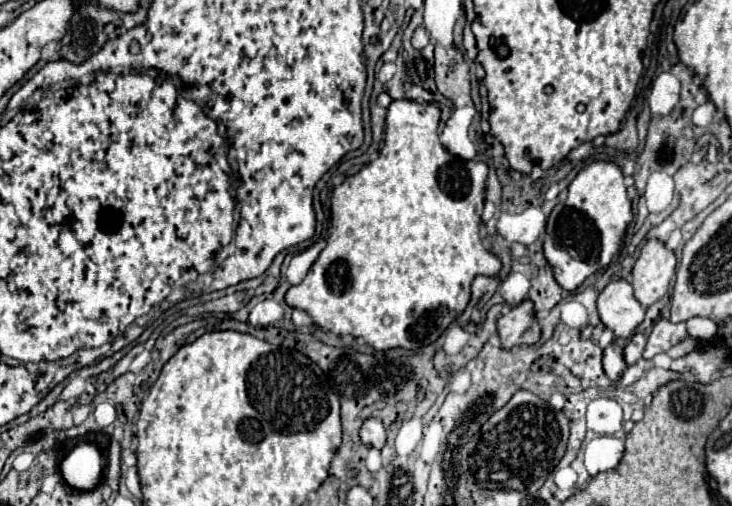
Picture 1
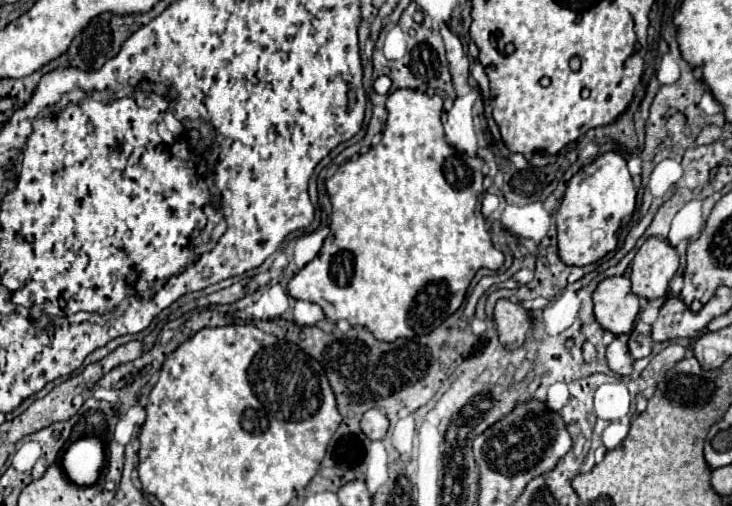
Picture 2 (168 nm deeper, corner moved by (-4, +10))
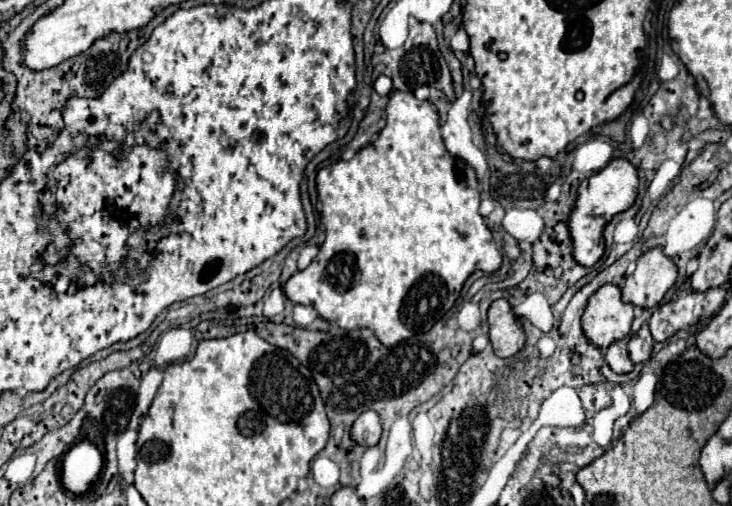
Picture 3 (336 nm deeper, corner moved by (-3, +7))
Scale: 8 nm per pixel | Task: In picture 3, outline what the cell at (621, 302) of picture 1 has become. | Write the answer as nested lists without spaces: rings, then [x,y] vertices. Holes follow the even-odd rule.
[[[615,284],[601,286],[587,302],[581,316],[581,326],[585,338],[597,348],[607,348],[609,344],[625,338],[633,322],[633,304],[621,300],[621,290]]]

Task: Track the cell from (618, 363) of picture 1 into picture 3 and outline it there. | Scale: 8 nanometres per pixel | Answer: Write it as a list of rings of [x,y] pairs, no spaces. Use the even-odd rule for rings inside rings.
[[[619,340],[619,342],[613,342],[605,352],[605,362],[617,374],[627,374],[633,370],[633,362],[631,362],[625,346],[627,346],[625,340]]]

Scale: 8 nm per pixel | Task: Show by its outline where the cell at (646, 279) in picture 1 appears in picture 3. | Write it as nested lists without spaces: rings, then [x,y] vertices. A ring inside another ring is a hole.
[[[651,248],[637,260],[635,272],[627,276],[623,300],[639,308],[653,308],[675,284],[675,278],[677,266],[673,260],[667,258],[661,248]]]

